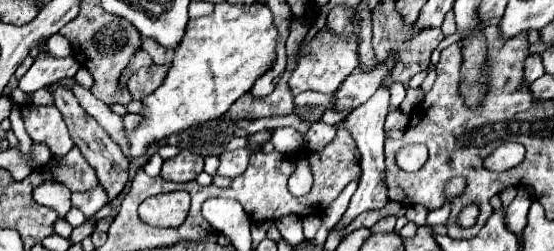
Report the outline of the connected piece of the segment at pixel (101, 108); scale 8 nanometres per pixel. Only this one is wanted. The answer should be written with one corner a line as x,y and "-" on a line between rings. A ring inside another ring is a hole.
75,83
75,85
71,87
71,91
75,93
79,105
109,133
109,137
111,137
115,143
119,143
119,147
121,147
123,151
129,151
129,143
127,143
127,139
125,139
125,129
123,129
121,117
115,115
103,101
95,99
89,89
85,89
85,87
81,87
81,85

